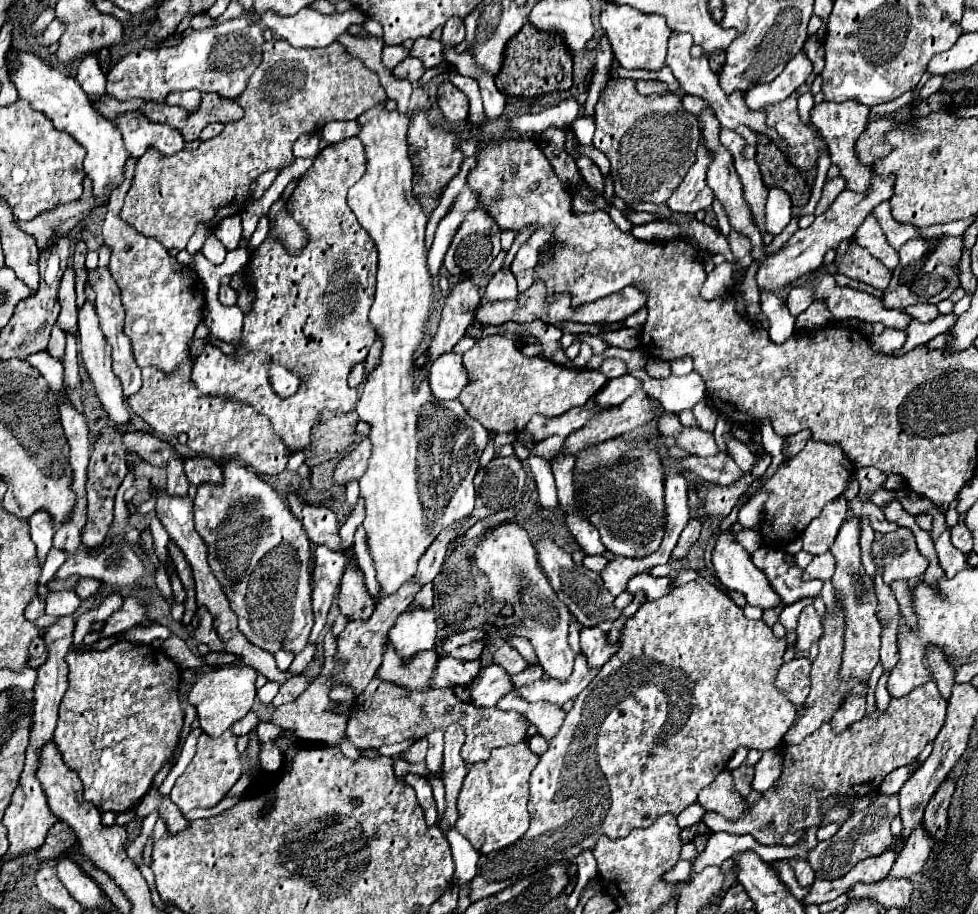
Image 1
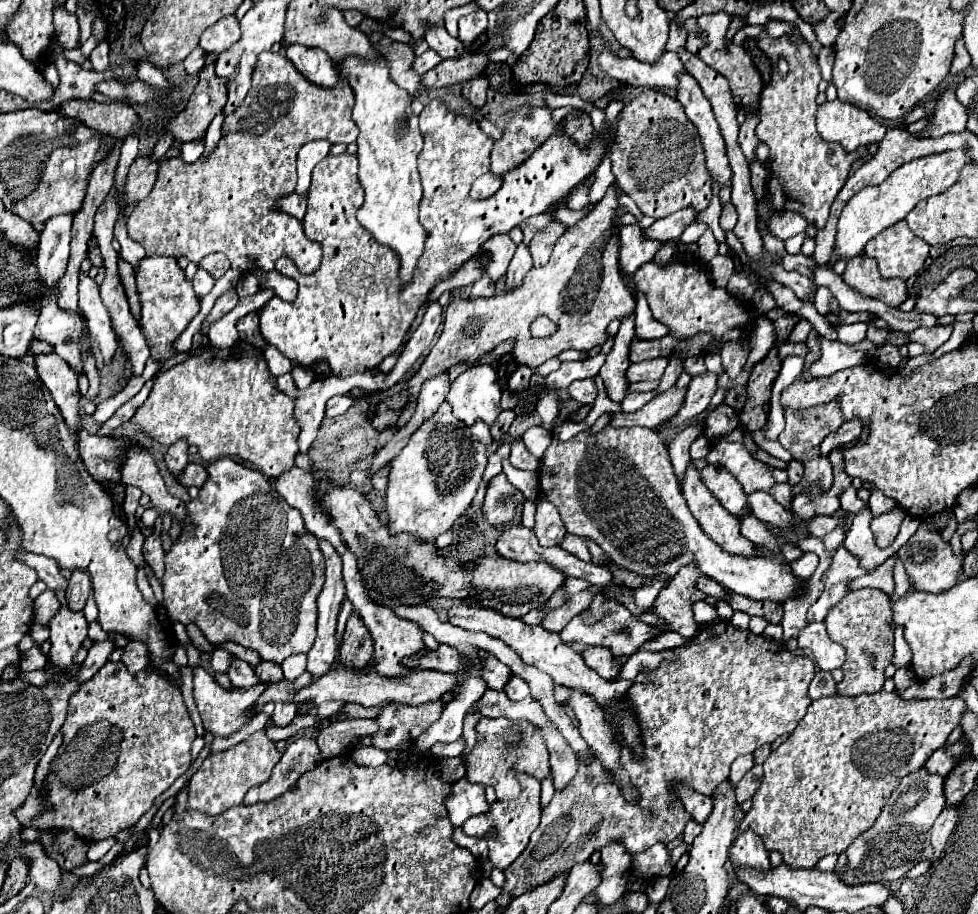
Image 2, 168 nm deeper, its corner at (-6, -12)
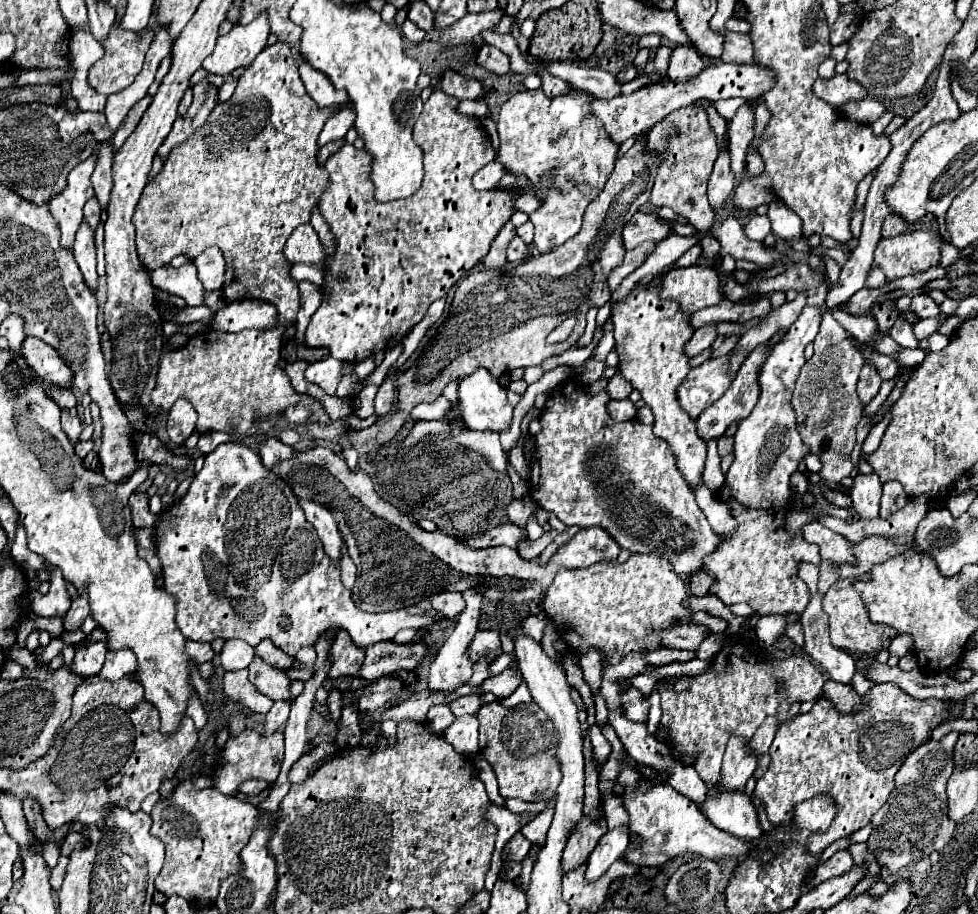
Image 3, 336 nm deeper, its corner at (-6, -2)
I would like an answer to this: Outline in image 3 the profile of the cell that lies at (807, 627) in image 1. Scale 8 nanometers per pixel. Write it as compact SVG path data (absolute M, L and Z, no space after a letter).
M801 563L799 577L807 583L807 587L813 591L811 593L811 603L807 605L801 623L805 631L805 651L813 657L817 665L821 665L833 681L853 685L853 675L855 675L855 661L841 649L833 647L829 641L827 633L827 613L823 613L821 599L823 593L817 591L817 571L811 571L813 565Z

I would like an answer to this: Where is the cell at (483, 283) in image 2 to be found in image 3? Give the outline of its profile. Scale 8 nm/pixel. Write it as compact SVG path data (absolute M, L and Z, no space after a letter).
M513 223L505 225L501 229L501 233L497 233L497 237L493 239L489 253L481 259L483 267L487 267L487 269L501 269L505 265L505 261L507 261L507 245L511 243L513 237L515 237L515 225Z

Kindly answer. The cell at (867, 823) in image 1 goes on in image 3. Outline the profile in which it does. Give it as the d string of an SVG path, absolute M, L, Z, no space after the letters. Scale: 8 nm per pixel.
M951 731L941 741L927 741L915 749L895 775L895 793L887 799L883 809L873 815L873 833L867 841L869 849L877 853L877 863L891 873L899 873L907 863L919 861L933 851L941 851L953 831L947 817L947 793L945 785L953 773L953 747L959 733Z

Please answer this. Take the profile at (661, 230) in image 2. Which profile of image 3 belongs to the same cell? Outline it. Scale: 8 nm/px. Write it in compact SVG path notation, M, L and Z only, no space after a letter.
M635 213L631 217L629 223L625 223L623 227L623 233L621 233L621 239L623 239L623 245L627 251L635 249L637 245L641 245L643 241L661 241L663 237L671 235L671 229L657 221L655 215L643 215L643 213Z

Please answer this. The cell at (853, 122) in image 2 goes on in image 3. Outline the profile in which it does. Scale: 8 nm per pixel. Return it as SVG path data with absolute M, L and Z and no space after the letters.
M847 73L843 75L833 75L831 79L817 79L815 85L813 85L813 93L827 101L829 105L833 107L841 107L843 103L851 101L851 99L863 99L867 97L867 91L857 83L857 81L851 81L847 77Z

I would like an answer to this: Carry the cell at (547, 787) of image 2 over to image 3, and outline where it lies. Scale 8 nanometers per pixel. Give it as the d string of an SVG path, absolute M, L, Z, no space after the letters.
M553 807L545 809L537 819L533 819L531 823L527 823L521 833L531 841L531 843L537 843L539 849L543 849L543 843L545 843L545 837L547 837L547 829L551 825L551 817L553 817Z

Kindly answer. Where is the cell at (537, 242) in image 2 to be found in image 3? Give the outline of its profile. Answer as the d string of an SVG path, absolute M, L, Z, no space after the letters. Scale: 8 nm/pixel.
M575 87L557 97L547 97L543 91L521 91L509 97L499 111L497 133L501 147L497 161L511 173L525 173L535 185L541 185L541 177L551 179L547 193L539 195L541 207L529 215L531 223L535 225L535 245L539 253L547 253L579 233L587 205L601 193L615 167L619 145L611 141L609 133L603 129L603 123L591 115L591 101L593 99L587 93Z

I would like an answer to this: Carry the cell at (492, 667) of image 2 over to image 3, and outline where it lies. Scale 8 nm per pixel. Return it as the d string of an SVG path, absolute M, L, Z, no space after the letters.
M479 629L475 633L475 637L471 639L471 647L467 649L467 655L471 657L471 661L479 661L481 657L485 657L487 653L493 653L495 657L499 657L501 651L501 639L499 639L499 631L493 629Z

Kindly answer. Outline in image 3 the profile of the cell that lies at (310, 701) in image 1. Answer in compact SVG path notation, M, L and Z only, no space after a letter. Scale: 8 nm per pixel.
M343 543L343 549L341 549L341 561L339 561L339 565L341 565L341 581L343 581L343 585L345 587L353 587L357 569L355 569L353 559L347 553L347 545L345 543Z

